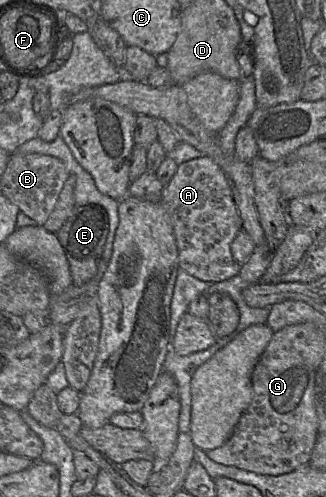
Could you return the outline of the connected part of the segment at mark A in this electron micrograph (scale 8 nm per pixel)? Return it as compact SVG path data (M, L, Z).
M200 156L177 165L176 171L162 189L161 203L168 212L178 249L179 269L208 282L219 282L238 275L241 264L233 258L230 245L242 228L237 206L228 179L221 168L208 156Z

